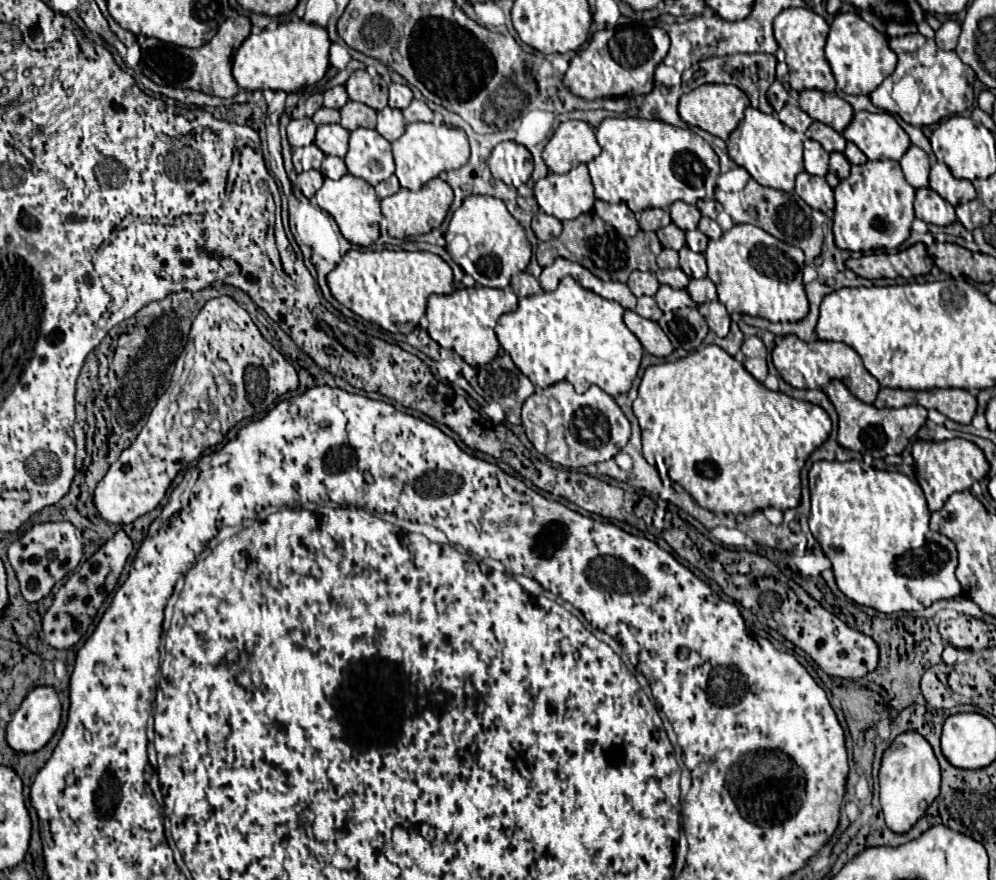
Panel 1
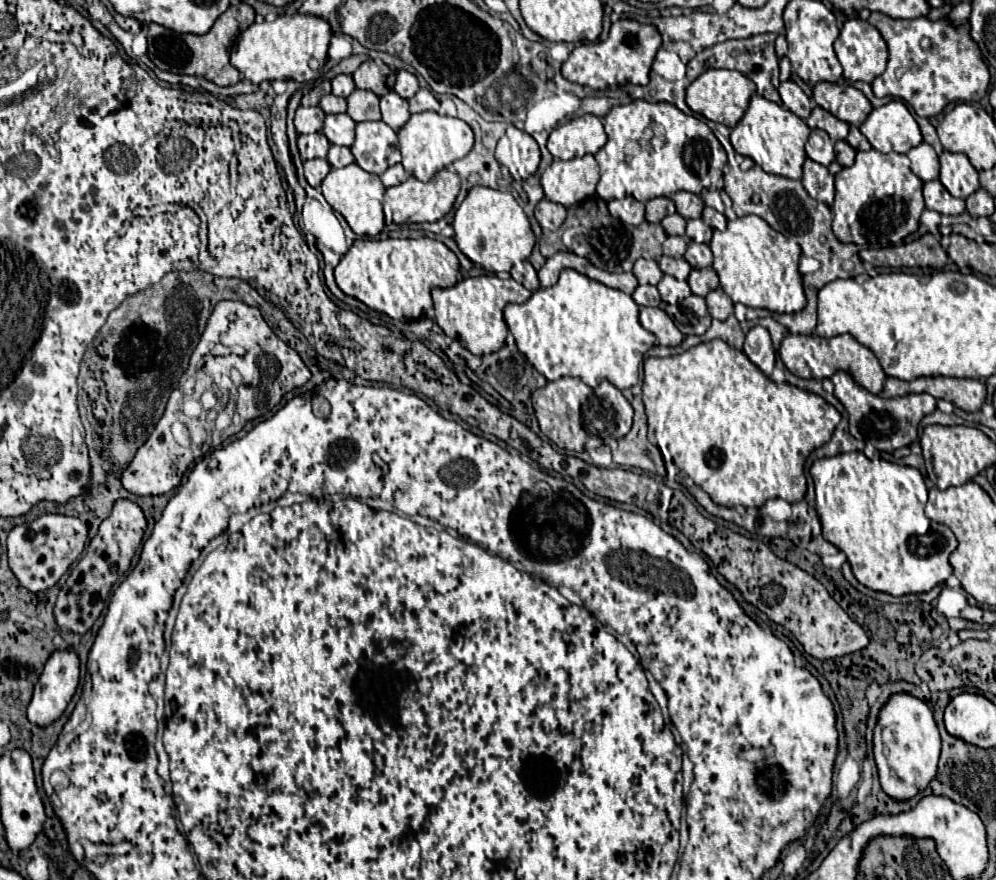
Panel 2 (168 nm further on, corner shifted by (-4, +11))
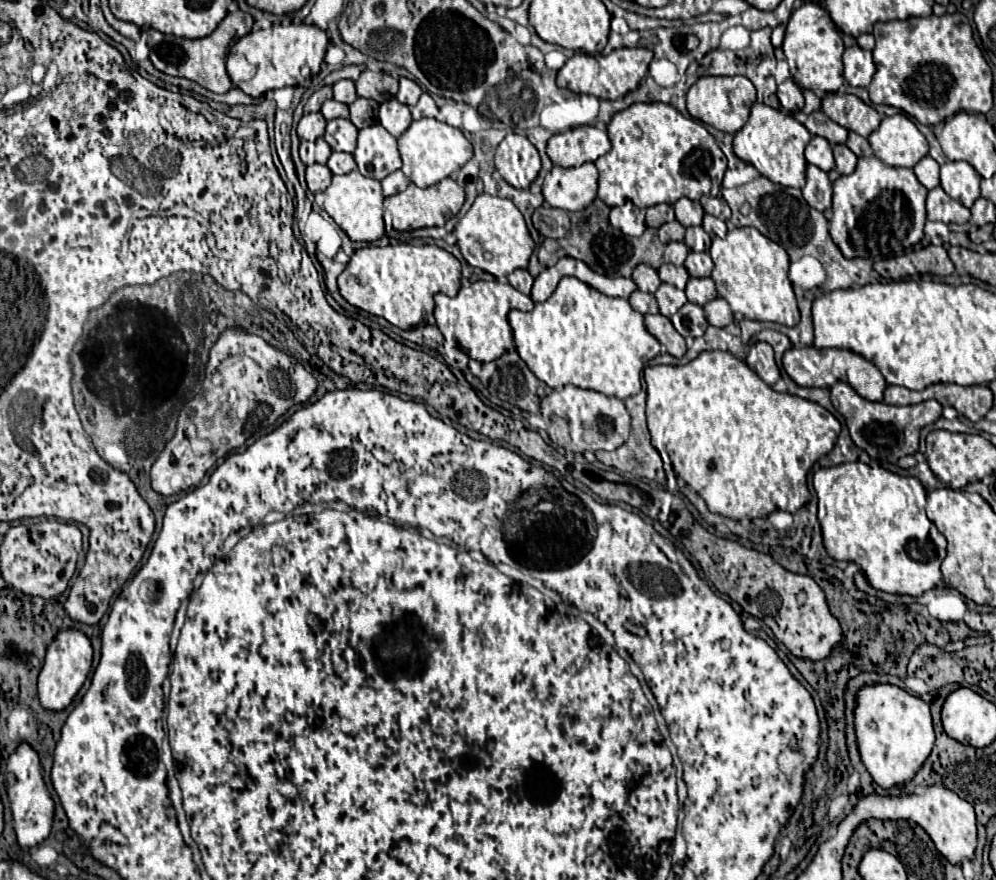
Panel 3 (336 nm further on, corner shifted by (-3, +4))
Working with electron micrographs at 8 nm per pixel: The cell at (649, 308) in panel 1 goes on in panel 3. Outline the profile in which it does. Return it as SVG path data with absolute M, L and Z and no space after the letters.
M633 291L631 297L629 297L629 303L635 311L639 313L659 313L659 307L657 307L657 301L651 293L643 293L643 291Z

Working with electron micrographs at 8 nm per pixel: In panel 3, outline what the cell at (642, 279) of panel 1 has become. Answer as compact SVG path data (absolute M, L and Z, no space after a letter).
M637 265L635 271L633 271L633 281L637 283L637 289L639 291L645 291L645 293L655 293L657 287L661 285L661 279L657 275L657 271L649 265Z

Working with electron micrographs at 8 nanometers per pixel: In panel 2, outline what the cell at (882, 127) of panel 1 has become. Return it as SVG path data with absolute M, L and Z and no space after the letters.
M892 100L886 106L874 108L860 132L868 136L872 148L880 152L906 154L922 142L922 132L904 102Z

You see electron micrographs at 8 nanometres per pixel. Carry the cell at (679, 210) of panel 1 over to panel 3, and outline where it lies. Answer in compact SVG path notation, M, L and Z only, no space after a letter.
M687 197L679 199L675 205L675 217L683 227L691 227L691 225L701 225L701 219L705 215L703 207L699 205L699 201L691 201Z

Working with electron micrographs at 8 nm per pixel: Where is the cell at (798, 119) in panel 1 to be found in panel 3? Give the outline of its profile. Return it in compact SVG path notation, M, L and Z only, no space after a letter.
M787 79L783 81L779 87L777 87L777 97L783 105L783 109L787 109L789 113L795 113L795 111L801 111L803 109L803 93L801 89L793 83L793 79Z

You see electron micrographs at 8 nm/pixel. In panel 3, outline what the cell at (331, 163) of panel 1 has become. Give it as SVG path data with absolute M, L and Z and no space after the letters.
M333 151L331 157L329 157L329 161L327 161L327 167L333 173L345 175L349 171L355 171L357 169L357 163L355 163L355 159L353 159L351 153L337 153L337 151Z

